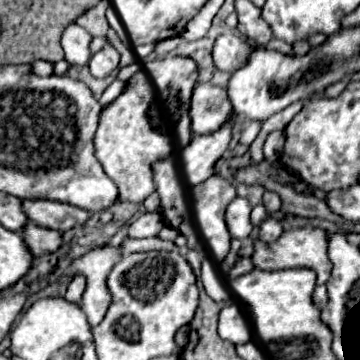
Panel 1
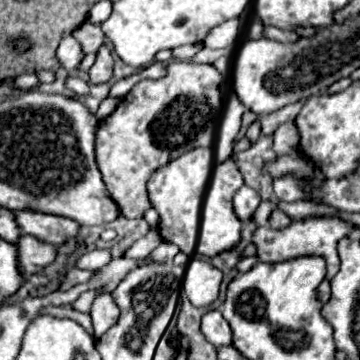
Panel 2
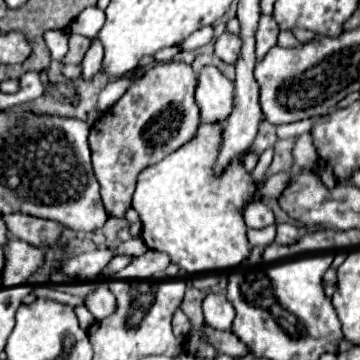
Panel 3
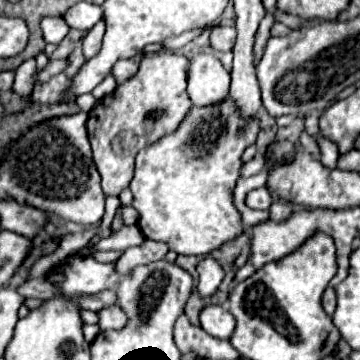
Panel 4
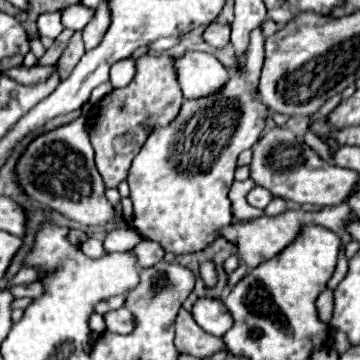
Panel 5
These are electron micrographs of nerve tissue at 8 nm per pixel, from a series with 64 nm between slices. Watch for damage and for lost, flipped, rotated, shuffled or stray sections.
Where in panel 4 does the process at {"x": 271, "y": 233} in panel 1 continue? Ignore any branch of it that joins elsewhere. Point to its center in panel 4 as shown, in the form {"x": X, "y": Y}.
{"x": 279, "y": 211}

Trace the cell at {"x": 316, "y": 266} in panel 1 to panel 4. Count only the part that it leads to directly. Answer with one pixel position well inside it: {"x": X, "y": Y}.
{"x": 270, "y": 242}

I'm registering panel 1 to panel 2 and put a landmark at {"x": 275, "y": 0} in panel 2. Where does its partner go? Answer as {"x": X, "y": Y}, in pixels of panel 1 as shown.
{"x": 283, "y": 4}

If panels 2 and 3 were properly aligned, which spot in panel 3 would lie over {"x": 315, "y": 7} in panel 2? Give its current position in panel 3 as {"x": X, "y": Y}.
{"x": 327, "y": 17}

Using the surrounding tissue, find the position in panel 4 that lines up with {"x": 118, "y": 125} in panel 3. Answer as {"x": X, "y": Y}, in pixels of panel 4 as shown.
{"x": 116, "y": 113}

